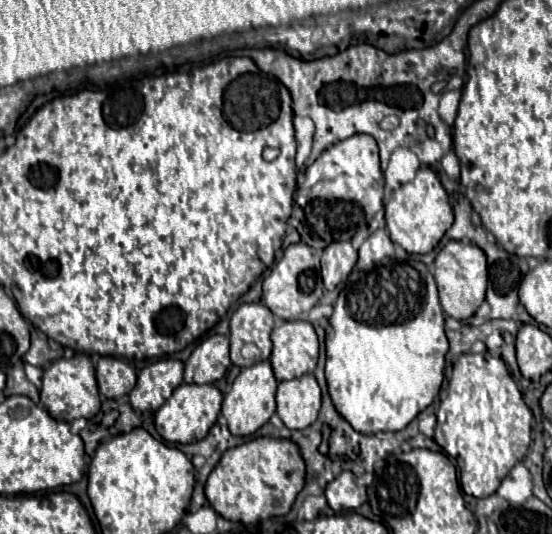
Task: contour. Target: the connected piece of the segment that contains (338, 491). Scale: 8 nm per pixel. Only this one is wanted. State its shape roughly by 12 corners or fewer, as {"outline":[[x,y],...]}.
{"outline":[[352,472],[326,486],[328,506],[336,512],[360,508],[366,488]]}

